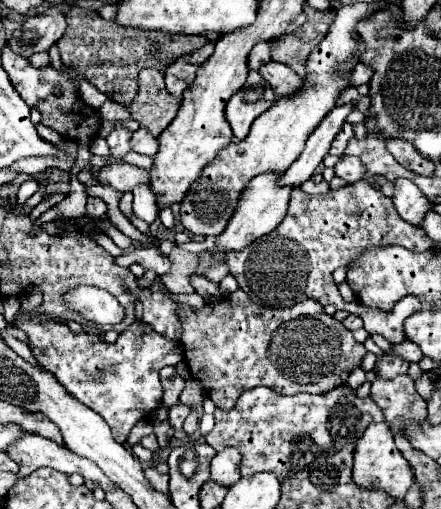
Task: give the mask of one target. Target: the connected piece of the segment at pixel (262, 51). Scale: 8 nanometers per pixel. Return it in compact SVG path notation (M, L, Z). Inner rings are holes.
M270 42L256 44L256 48L252 48L252 52L248 56L248 68L258 70L266 62L270 62Z

